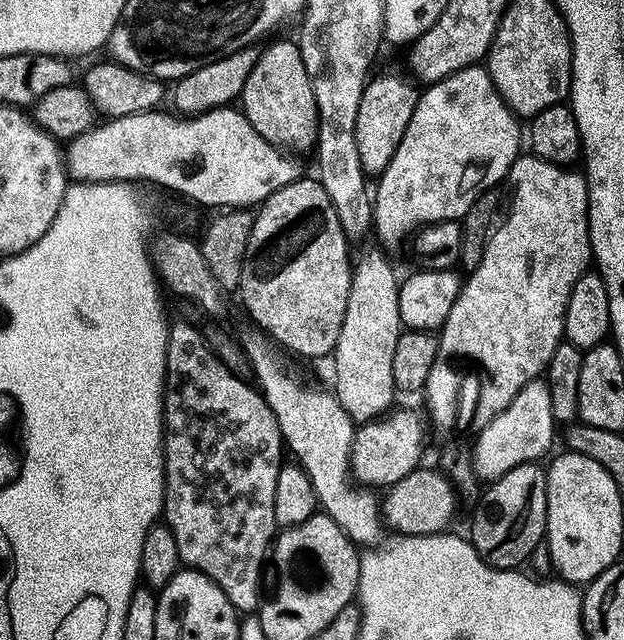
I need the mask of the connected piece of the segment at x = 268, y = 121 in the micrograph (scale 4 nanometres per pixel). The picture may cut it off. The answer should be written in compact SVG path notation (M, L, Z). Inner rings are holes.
M279 39L260 50L257 65L253 65L253 73L249 73L243 86L241 110L253 125L253 129L261 133L261 137L265 137L265 141L269 141L274 147L300 153L299 151L305 150L306 147L308 150L314 144L315 133L319 130L319 110L315 104L313 85L309 81L305 61L301 61L298 42L291 40L290 43L287 39Z

